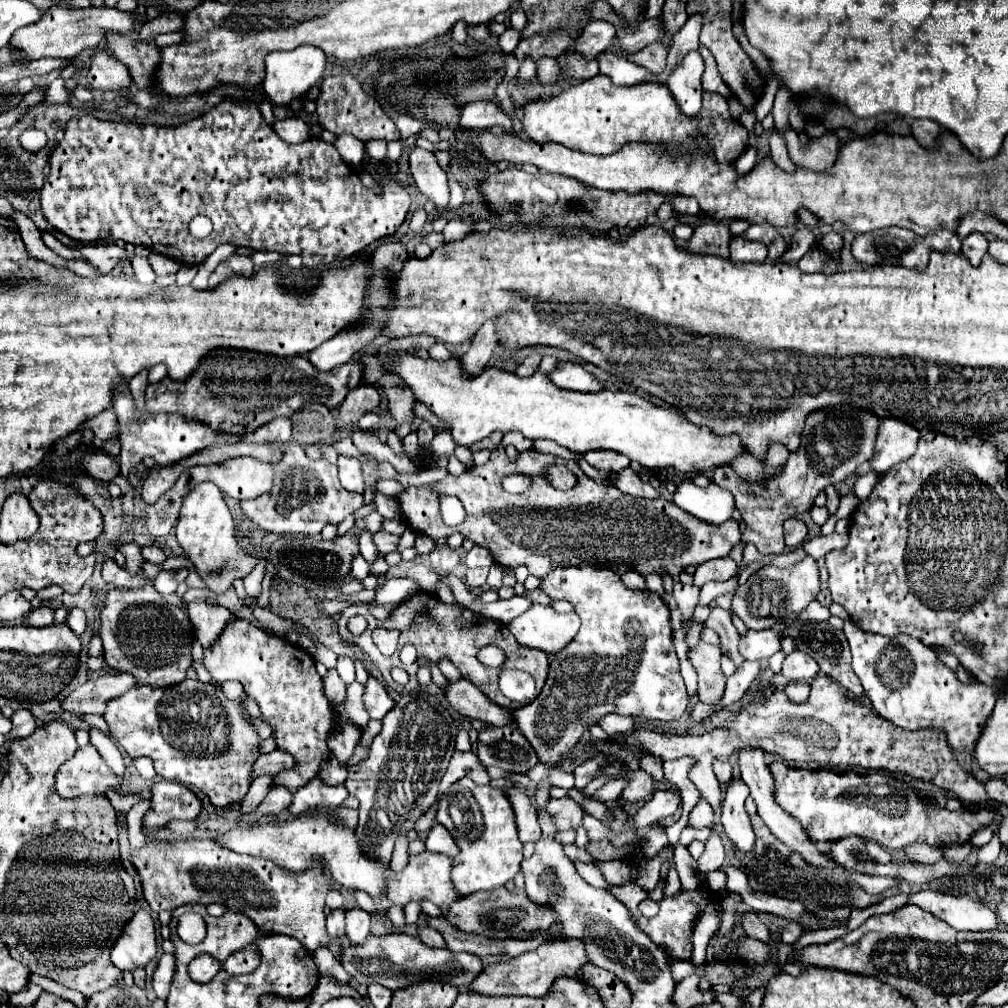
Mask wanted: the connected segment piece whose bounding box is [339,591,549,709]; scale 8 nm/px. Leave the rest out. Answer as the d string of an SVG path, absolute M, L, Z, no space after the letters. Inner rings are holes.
M419 591L419 593L413 593L411 597L407 597L403 603L399 603L399 605L389 613L387 619L375 619L373 615L367 615L367 623L369 623L369 625L367 625L365 633L359 635L359 637L351 637L345 623L347 623L347 621L345 621L345 615L343 615L343 617L339 619L339 635L341 635L341 639L343 639L345 643L355 643L357 647L361 647L361 649L367 653L367 657L369 657L369 659L377 665L377 669L381 671L385 683L391 679L391 669L393 669L393 667L401 667L403 663L401 663L401 659L399 659L399 651L397 651L395 655L391 655L391 657L385 657L385 655L377 649L377 645L375 645L373 639L371 639L371 631L377 629L377 627L397 629L397 631L401 633L401 635L399 635L399 647L403 647L403 645L415 645L415 649L417 649L417 659L427 659L431 667L439 667L439 661L441 661L441 659L449 659L449 661L463 673L465 679L473 681L491 701L495 701L497 705L507 707L507 709L517 709L517 707L521 707L521 705L515 703L515 701L511 701L511 699L507 699L507 697L501 693L499 683L497 683L501 669L523 669L523 671L531 673L531 675L535 677L535 681L537 681L537 689L541 689L543 683L545 683L545 679L547 679L547 669L549 669L549 659L547 659L547 655L545 655L543 651L537 651L537 649L521 647L521 645L515 641L515 637L511 635L511 631L507 629L507 625L503 625L503 623L499 623L499 621L495 623L495 621L491 621L491 619L485 619L485 617L481 617L481 615L477 615L477 613L473 613L473 611L469 611L467 607L461 607L461 605L457 605L457 603L445 605L439 597L435 597L435 595L431 595L431 593L425 593L425 591ZM485 645L497 645L497 647L505 653L507 661L505 661L503 667L497 667L497 669L495 669L495 667L487 667L487 665L483 665L483 663L477 659L479 649L483 649Z

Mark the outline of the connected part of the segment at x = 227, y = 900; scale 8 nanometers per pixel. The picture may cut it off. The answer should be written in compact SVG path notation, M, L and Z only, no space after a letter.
M187 839L175 843L147 841L139 851L131 851L131 863L141 875L143 895L155 913L173 911L187 903L221 903L227 911L253 919L263 933L283 933L299 939L309 953L329 941L323 909L331 881L323 873L321 859L315 859L307 871L293 873L273 863L273 859L239 855L217 841Z

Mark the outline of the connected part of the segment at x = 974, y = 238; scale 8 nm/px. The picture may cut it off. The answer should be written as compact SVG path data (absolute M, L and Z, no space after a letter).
M971 233L961 241L961 255L965 255L973 265L979 265L983 255L987 253L987 239L981 233Z

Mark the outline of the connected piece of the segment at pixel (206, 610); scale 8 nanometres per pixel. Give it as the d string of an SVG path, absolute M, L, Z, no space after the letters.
M193 601L187 605L187 609L189 617L193 619L195 639L205 651L209 651L231 621L231 613L225 607L211 607L205 601Z

